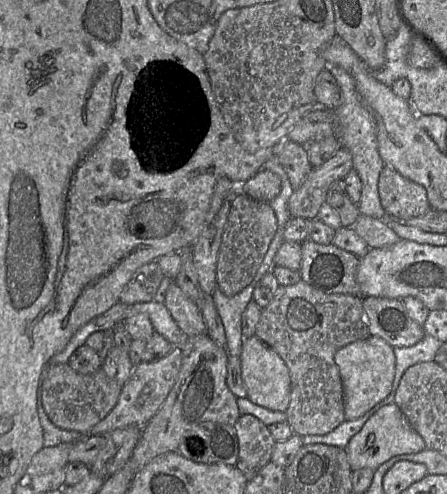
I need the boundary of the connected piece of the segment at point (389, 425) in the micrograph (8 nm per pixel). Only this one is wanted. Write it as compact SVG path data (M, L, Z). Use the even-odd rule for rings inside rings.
M393 403L381 407L365 422L362 429L350 439L346 453L352 471L362 468L375 470L394 456L418 453L425 449L424 439L411 426L400 408Z

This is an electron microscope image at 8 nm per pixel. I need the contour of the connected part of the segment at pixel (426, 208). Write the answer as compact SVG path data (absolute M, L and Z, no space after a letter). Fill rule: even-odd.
M389 166L380 173L378 191L386 215L395 220L420 217L431 210L425 187Z

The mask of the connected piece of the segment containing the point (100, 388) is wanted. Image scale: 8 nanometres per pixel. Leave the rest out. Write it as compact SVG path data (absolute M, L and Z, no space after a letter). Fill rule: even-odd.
M67 363L55 364L50 365L47 376L42 380L40 402L48 418L57 427L67 431L76 431L80 434L89 434L91 429L114 408L122 386L109 378L101 368L91 374L80 374L74 371Z

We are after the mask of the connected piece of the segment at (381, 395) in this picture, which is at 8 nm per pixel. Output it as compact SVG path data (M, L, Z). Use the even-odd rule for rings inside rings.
M370 335L340 348L334 355L344 391L346 420L356 420L374 408L392 391L395 378L396 358L394 347L384 339Z

